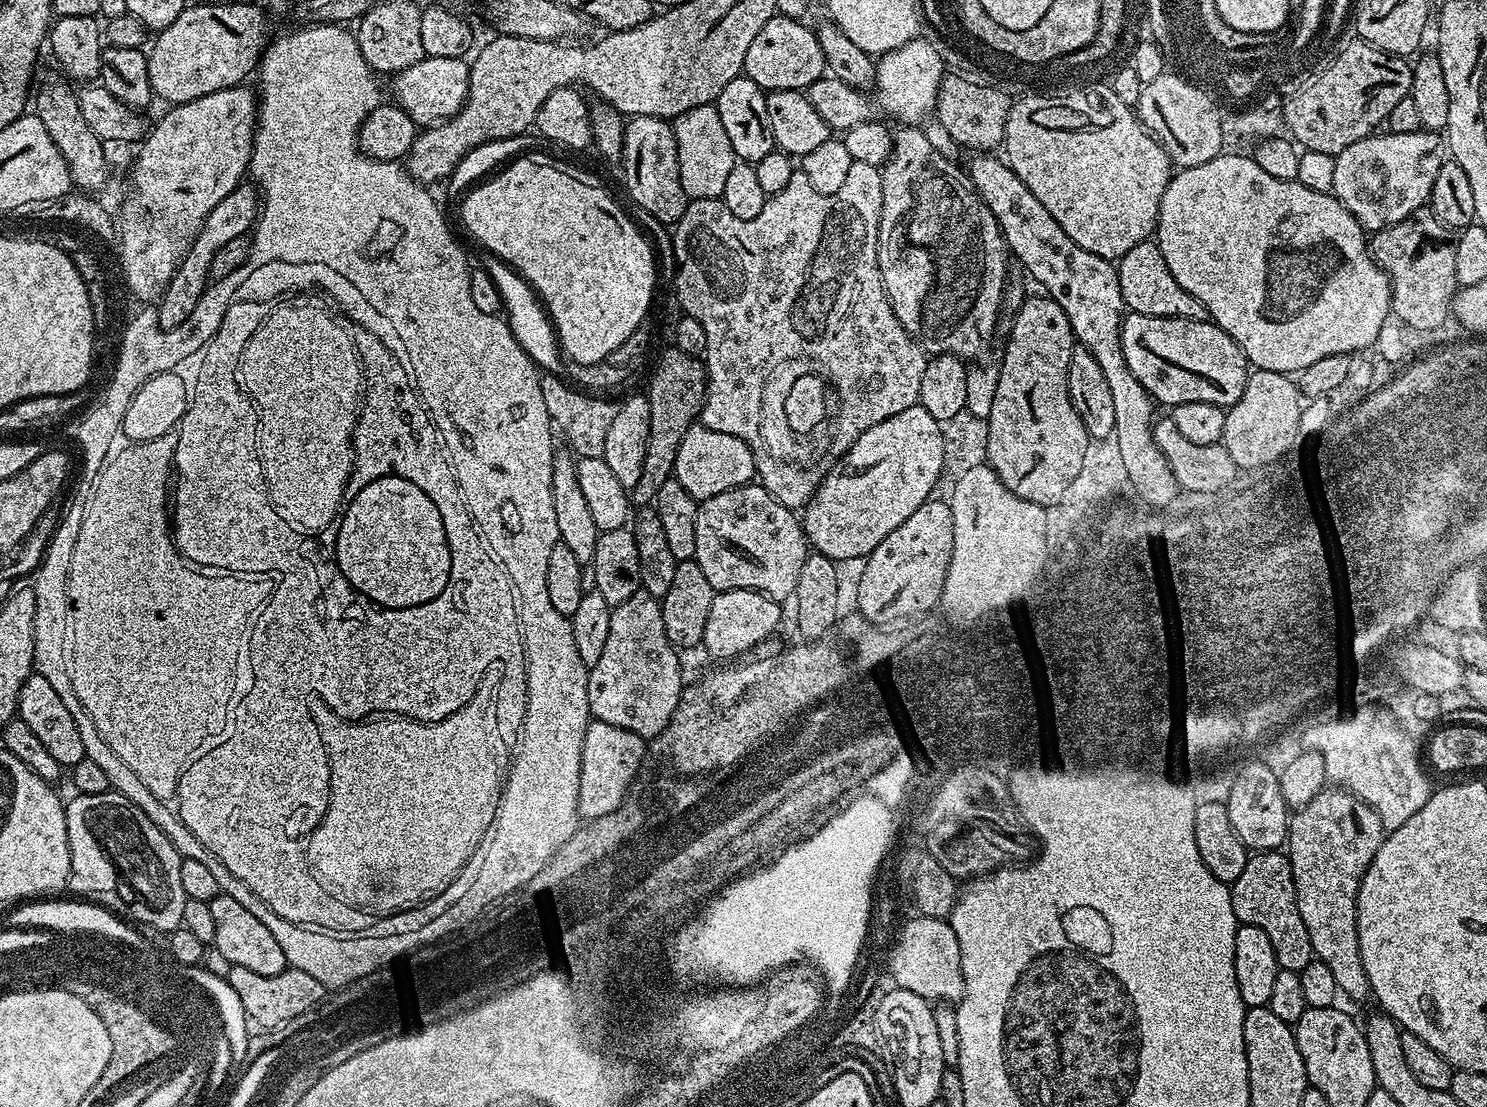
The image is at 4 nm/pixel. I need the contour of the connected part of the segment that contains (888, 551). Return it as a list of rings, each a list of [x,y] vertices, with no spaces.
[[[930,498],[898,530],[890,530],[868,555],[858,593],[858,612],[877,626],[892,626],[905,613],[925,612],[940,604],[954,550],[954,514],[951,503]]]

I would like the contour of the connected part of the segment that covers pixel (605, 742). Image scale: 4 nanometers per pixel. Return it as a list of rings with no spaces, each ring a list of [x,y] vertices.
[[[589,719],[586,738],[582,738],[584,780],[580,780],[575,794],[587,816],[603,816],[619,807],[641,771],[645,753],[645,737],[622,730],[622,726],[610,726],[601,720]]]

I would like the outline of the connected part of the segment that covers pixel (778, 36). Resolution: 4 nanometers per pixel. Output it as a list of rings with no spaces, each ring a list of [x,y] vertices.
[[[781,14],[774,15],[746,50],[743,75],[748,76],[765,93],[798,92],[806,90],[814,82],[825,79],[826,65],[822,46],[815,31],[804,25],[803,19],[792,19]]]

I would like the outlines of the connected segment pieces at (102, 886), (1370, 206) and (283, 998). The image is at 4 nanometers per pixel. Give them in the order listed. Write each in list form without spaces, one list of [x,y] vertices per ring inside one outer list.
[[[121,792],[73,797],[64,810],[72,871],[67,887],[73,888],[77,897],[107,908],[125,921],[157,928],[163,934],[175,932],[182,925],[186,897],[182,890],[182,857],[170,838]]]
[[[1421,130],[1410,134],[1398,134],[1392,132],[1386,137],[1374,137],[1372,135],[1354,142],[1354,146],[1346,146],[1336,156],[1334,166],[1334,186],[1331,195],[1335,196],[1344,208],[1369,233],[1377,232],[1383,228],[1394,226],[1402,222],[1414,210],[1425,207],[1429,203],[1434,186],[1434,178],[1438,174],[1442,163],[1442,140],[1435,132]]]
[[[231,966],[227,971],[226,979],[237,991],[247,1019],[258,1022],[265,1028],[279,1028],[280,1025],[290,1022],[290,1018],[315,1009],[322,1000],[318,992],[320,991],[319,984],[313,976],[306,974],[306,970],[298,970],[289,966],[282,970],[282,974],[269,976],[254,974],[254,970],[246,970],[246,966]]]

